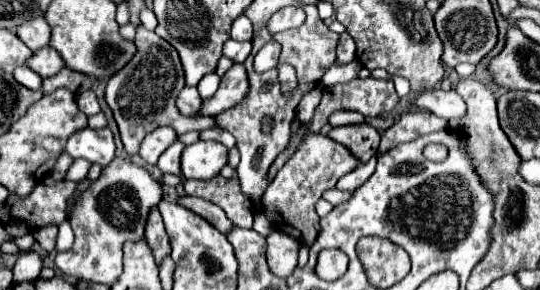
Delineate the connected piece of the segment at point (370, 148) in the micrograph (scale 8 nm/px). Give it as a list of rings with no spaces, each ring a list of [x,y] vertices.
[[[369,123],[333,127],[329,137],[345,145],[361,161],[369,161],[377,153],[377,143],[381,139],[381,135]]]

